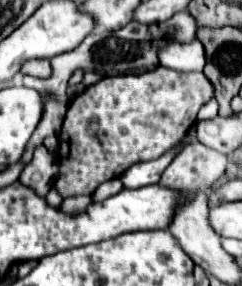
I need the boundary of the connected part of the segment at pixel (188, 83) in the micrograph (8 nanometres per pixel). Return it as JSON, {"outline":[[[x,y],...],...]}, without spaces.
{"outline":[[[158,66],[150,72],[142,74],[124,74],[124,76],[104,76],[94,86],[88,86],[80,92],[66,112],[62,132],[60,132],[60,146],[58,146],[58,166],[60,176],[56,182],[58,192],[66,196],[74,194],[92,194],[102,182],[122,176],[122,172],[142,160],[154,160],[170,150],[188,128],[196,122],[198,110],[214,98],[214,86],[204,76],[204,72],[178,72],[164,66]]]}

